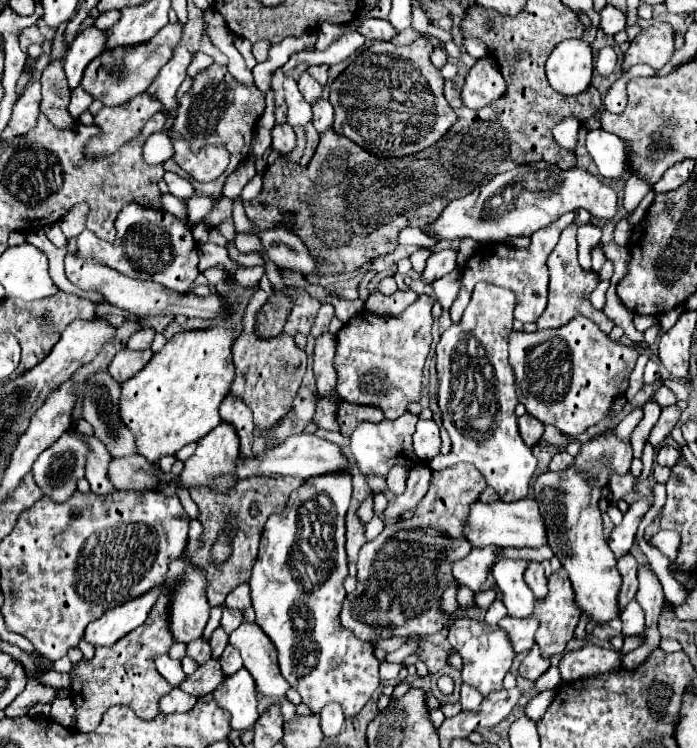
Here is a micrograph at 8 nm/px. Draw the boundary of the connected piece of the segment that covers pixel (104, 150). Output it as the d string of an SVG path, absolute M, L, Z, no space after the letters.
M144 92L126 104L102 108L94 118L94 124L100 126L104 134L86 144L86 154L100 156L116 152L122 144L132 140L132 136L138 136L142 124L146 124L146 120L158 110L162 110L162 104L158 104L150 92Z

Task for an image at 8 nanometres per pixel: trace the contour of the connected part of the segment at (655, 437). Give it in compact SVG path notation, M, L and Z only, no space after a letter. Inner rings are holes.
M666 406L666 408L662 408L662 414L660 414L656 426L652 428L650 436L648 436L650 444L652 446L660 446L664 442L664 438L670 434L670 430L676 426L678 418L680 418L678 406Z

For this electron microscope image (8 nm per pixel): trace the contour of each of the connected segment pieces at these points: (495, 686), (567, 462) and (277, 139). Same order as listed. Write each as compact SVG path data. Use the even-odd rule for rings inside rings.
M458 618L448 630L448 640L452 648L462 656L462 680L476 688L482 696L488 696L490 692L502 690L502 678L510 670L510 664L514 660L512 644L506 636L506 632L500 626L490 626L480 620L472 618Z
M565 451L557 453L556 455L553 456L549 464L549 470L561 472L567 469L574 462L574 459L575 458L573 456L571 456Z
M276 124L270 134L272 134L272 148L282 154L290 152L296 146L296 136L290 124Z

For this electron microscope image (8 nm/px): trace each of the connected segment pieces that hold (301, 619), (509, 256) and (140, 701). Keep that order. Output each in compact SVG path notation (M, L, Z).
M342 472L338 476L314 476L314 480L306 480L298 490L294 490L288 498L288 504L282 512L270 516L270 520L266 522L264 526L264 532L262 532L262 540L260 540L260 552L258 552L258 560L252 568L252 578L250 578L250 592L252 592L252 606L256 610L256 624L268 634L268 638L274 642L276 650L278 650L278 666L280 666L280 672L282 676L288 680L290 688L296 690L300 696L302 696L302 702L306 706L312 708L312 712L320 712L326 704L330 702L336 702L342 706L344 710L344 716L346 718L354 718L364 706L366 702L372 698L374 690L378 688L380 684L380 678L378 678L378 658L374 656L374 648L370 642L364 642L364 640L358 640L350 630L342 628L342 624L338 622L338 612L342 610L342 600L346 598L346 590L344 590L344 580L348 576L348 566L346 566L346 552L344 552L344 516L346 516L346 510L348 510L348 504L350 504L350 494L352 494L352 476L342 476Z
M568 212L564 216L560 216L556 222L552 222L546 228L540 228L538 232L534 232L532 244L524 250L512 248L508 244L502 242L490 242L490 244L482 244L476 254L468 260L464 272L462 272L462 290L458 294L458 298L454 300L452 308L450 308L450 316L452 322L458 322L464 314L464 308L468 306L472 288L476 286L476 282L490 282L494 286L502 286L502 288L510 288L516 292L518 296L518 304L514 310L514 316L520 322L536 322L536 318L544 312L546 302L548 302L548 268L546 268L546 258L550 256L550 252L554 250L554 246L558 244L558 238L562 234L562 230L572 224L576 218L576 212Z
M164 590L154 604L154 608L148 614L146 624L142 628L134 628L134 632L126 634L118 644L96 648L96 654L92 660L80 660L72 670L72 684L70 684L70 698L76 709L75 729L79 732L92 732L100 724L104 712L110 706L124 704L130 706L140 718L150 720L154 718L158 710L160 696L168 694L172 690L162 676L158 676L158 670L154 668L154 656L166 654L170 646L174 644L174 638L168 632L166 624L166 610L168 610L168 592Z

